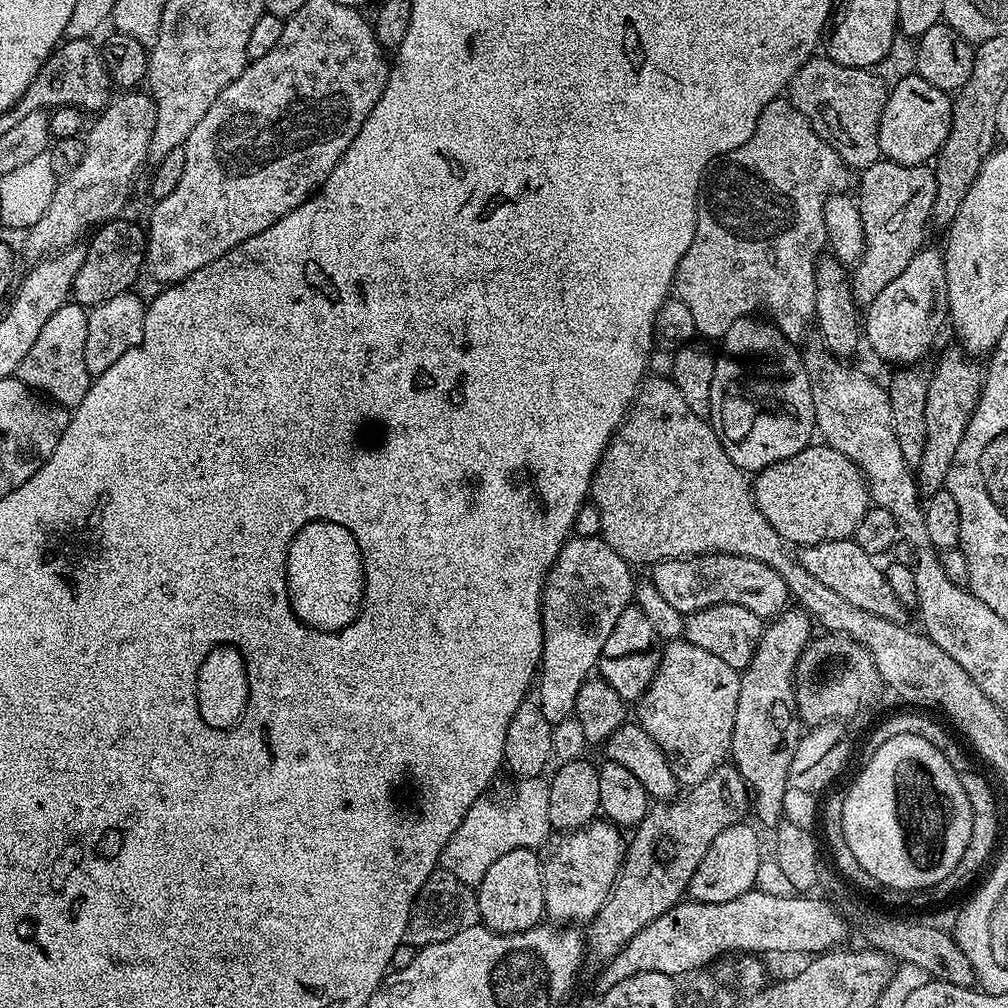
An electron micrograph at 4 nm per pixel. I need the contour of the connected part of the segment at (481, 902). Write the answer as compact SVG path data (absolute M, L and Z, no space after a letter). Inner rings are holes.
M519 848L510 850L510 854L502 854L502 858L486 870L486 878L475 885L474 891L480 919L491 932L518 934L536 927L545 919L540 856L531 848Z

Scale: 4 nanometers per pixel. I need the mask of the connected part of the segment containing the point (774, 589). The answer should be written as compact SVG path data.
M708 552L705 556L685 556L683 560L660 560L651 565L650 579L658 586L658 594L682 613L697 612L719 604L746 606L750 614L758 614L767 622L780 615L790 604L786 582L769 566L754 558Z

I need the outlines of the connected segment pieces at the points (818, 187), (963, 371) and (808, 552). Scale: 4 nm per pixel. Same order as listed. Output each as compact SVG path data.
M777 98L771 100L758 114L758 126L754 126L754 134L742 142L734 150L725 152L711 165L706 179L703 181L700 197L696 203L696 229L694 230L694 242L690 242L690 250L682 254L682 262L678 262L676 279L674 281L675 295L690 309L690 315L694 317L694 326L701 337L709 336L710 339L719 341L744 316L752 316L761 308L763 315L776 329L793 342L800 342L800 339L813 327L816 318L816 263L820 257L825 255L828 248L828 235L826 234L826 218L824 217L824 201L833 195L837 190L844 190L848 184L850 169L840 155L832 149L820 135L812 128L812 124L795 106L791 99Z
M948 348L941 354L936 369L931 369L928 377L924 415L926 450L922 450L922 462L914 472L917 485L928 494L947 485L950 462L954 462L954 454L962 443L962 434L966 434L966 426L978 406L978 398L984 385L985 369L981 365L979 368L969 353L956 348Z
M855 539L835 540L834 542L818 542L817 544L805 544L799 549L798 559L802 566L822 586L834 590L841 598L846 598L853 606L858 606L875 616L886 618L895 624L905 623L909 618L909 609L902 602L898 602L894 590L890 590L885 569L879 568L877 561L862 546L856 544Z

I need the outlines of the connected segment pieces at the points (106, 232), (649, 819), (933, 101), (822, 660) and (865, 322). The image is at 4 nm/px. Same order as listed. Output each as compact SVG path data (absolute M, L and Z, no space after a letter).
M117 218L101 224L91 233L86 244L84 261L78 266L78 274L74 274L74 282L70 293L71 299L85 310L91 310L110 298L127 293L132 283L139 278L146 264L146 232L132 220Z
M731 763L721 764L712 771L710 778L691 785L685 792L688 792L685 796L684 793L677 795L674 800L653 803L642 822L631 833L632 840L630 836L624 862L620 865L614 886L602 910L598 910L598 914L586 928L586 960L589 965L603 966L613 960L618 950L622 950L622 946L626 946L626 942L630 942L630 938L634 938L634 934L642 930L642 926L650 926L654 918L666 914L666 910L681 903L685 899L690 878L694 878L694 870L698 870L698 862L702 862L702 858L706 858L706 850L710 850L710 842L714 842L714 838L718 838L722 830L741 823L747 817L744 815L749 815L748 784Z
M915 74L891 85L888 101L882 110L882 122L878 126L881 157L902 166L927 165L950 134L952 102L949 93L938 90L938 86L930 86L930 82Z
M820 634L808 641L804 652L800 655L800 661L796 667L796 714L800 718L801 725L815 726L829 722L847 721L847 716L856 712L856 704L852 701L851 692L861 692L864 696L872 696L876 692L878 680L870 674L870 657L861 644L846 642L845 637L839 634Z
M939 247L921 248L914 258L910 258L910 266L874 298L874 302L866 306L862 316L862 336L868 344L884 360L889 360L892 366L912 366L927 354L940 332L940 327L945 327L948 320L948 291L946 290L946 270L944 269L944 254Z

